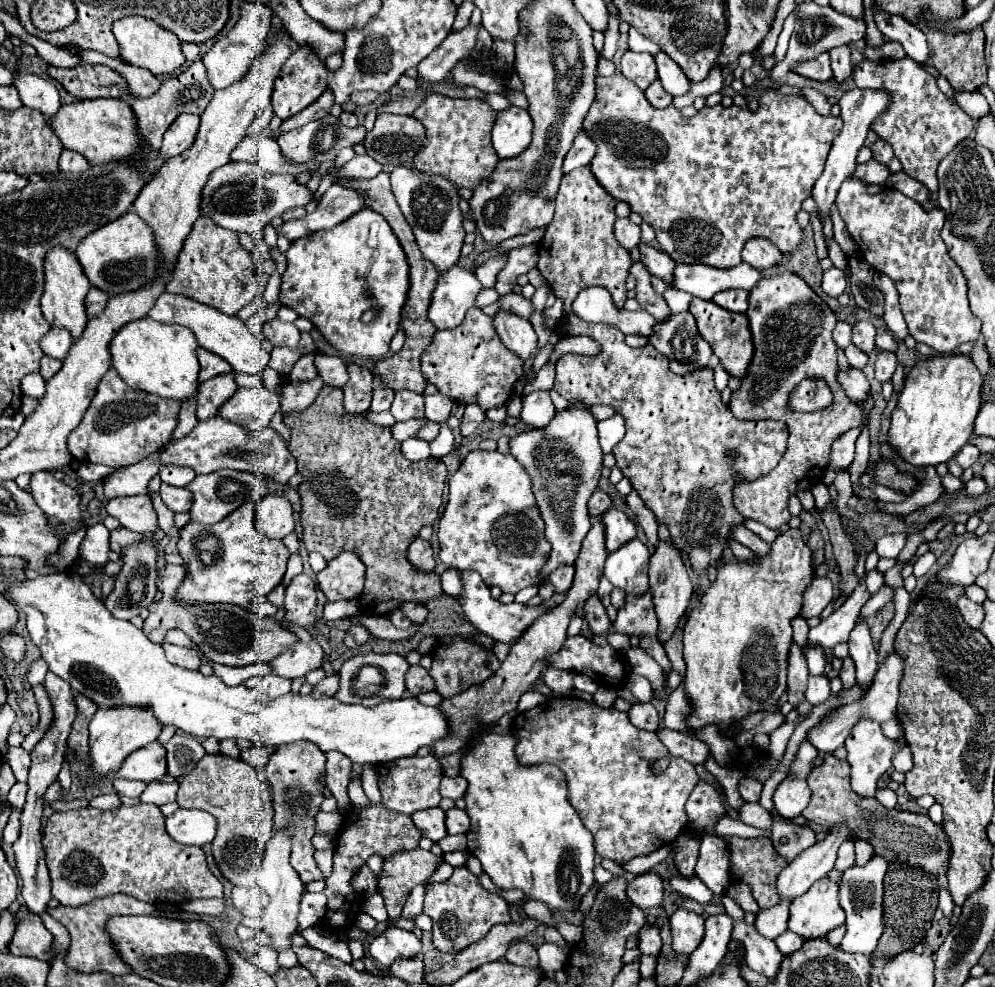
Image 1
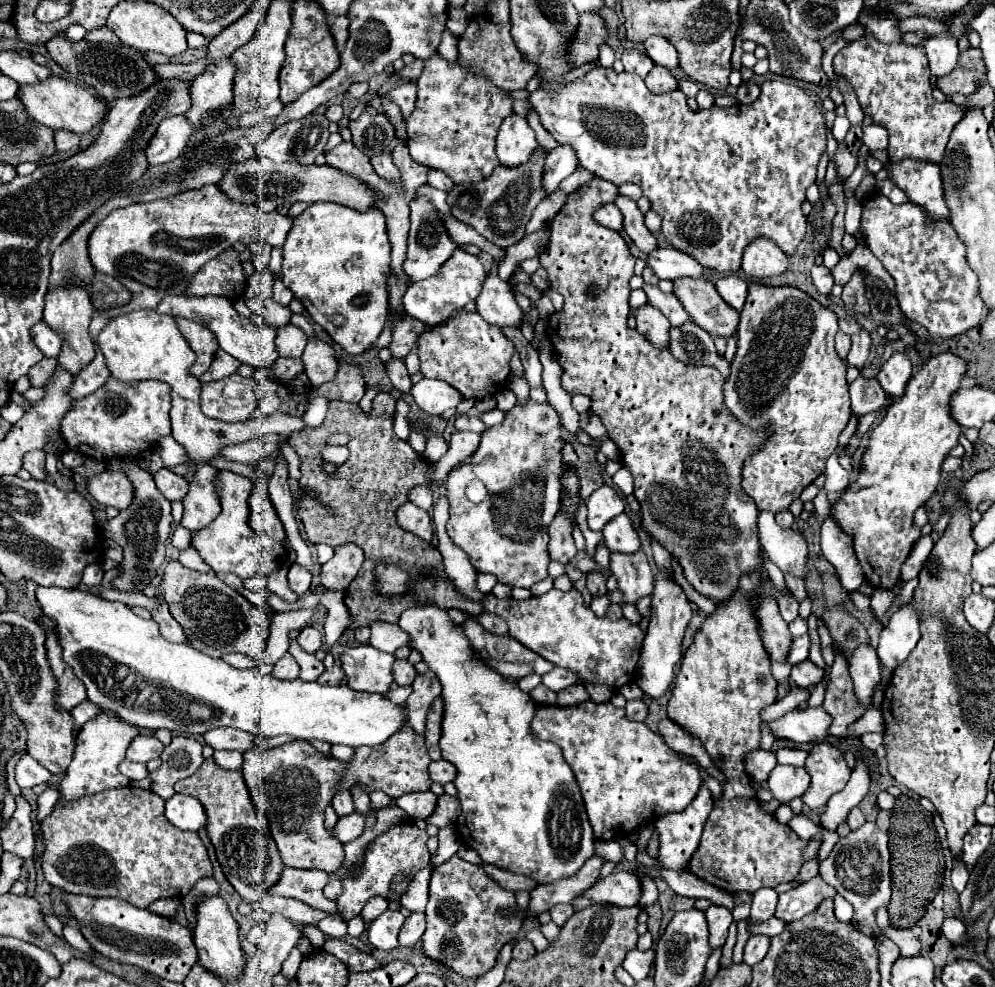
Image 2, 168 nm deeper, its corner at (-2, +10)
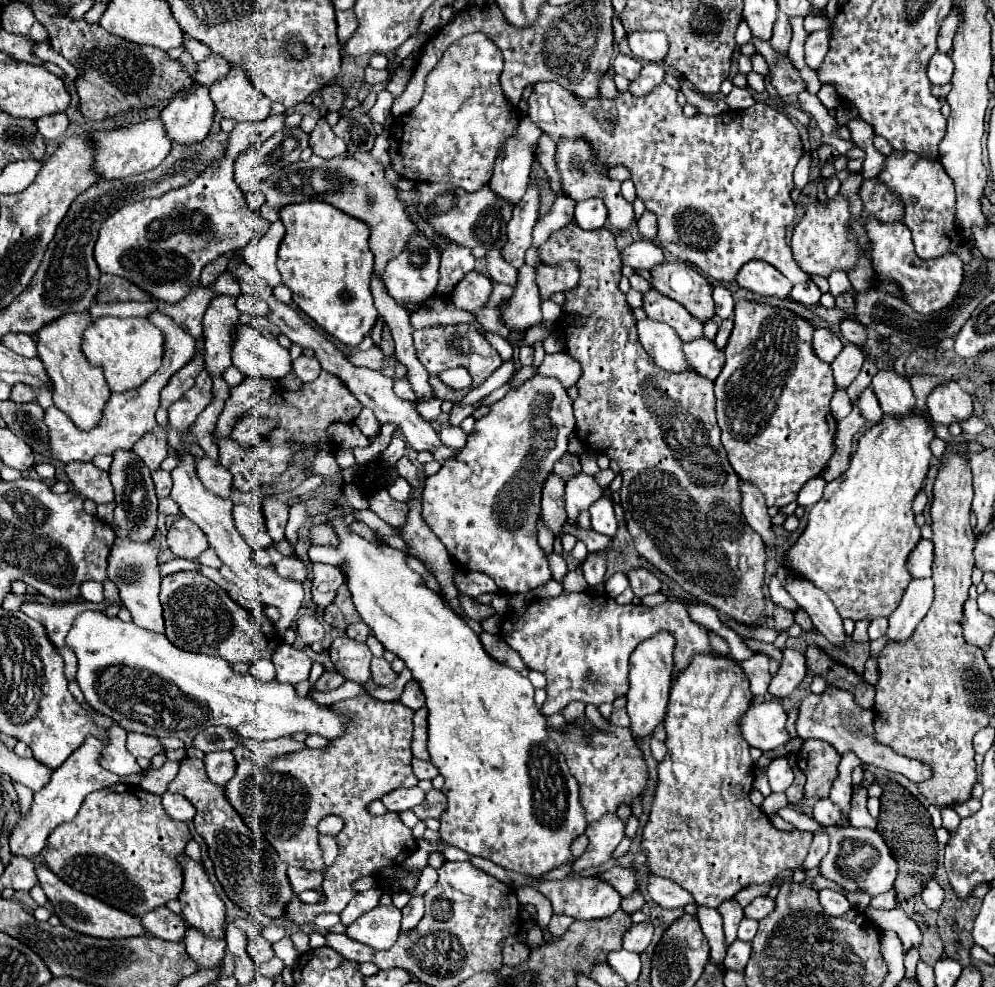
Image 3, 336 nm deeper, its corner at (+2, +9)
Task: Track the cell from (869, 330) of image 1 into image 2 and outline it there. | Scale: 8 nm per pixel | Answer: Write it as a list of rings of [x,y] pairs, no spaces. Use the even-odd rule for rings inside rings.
[[[862,328],[860,332],[852,334],[852,348],[850,354],[846,356],[846,364],[862,368],[870,360],[870,352],[872,352],[872,336],[866,328]]]

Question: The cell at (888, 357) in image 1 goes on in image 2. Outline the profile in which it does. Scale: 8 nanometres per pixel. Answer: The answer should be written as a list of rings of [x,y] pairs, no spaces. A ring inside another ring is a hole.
[[[894,352],[880,368],[878,372],[878,382],[884,388],[884,392],[888,392],[892,398],[900,398],[904,394],[904,386],[912,376],[912,364],[910,360],[900,354]]]

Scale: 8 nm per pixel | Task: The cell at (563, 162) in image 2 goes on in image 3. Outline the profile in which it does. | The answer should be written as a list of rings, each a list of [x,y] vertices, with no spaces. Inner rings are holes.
[[[530,183],[522,203],[514,207],[512,219],[508,221],[508,227],[506,227],[508,239],[506,239],[506,245],[500,249],[500,253],[506,259],[506,263],[510,263],[516,269],[524,265],[524,253],[528,251],[532,243],[532,227],[538,217],[536,213],[538,211],[538,193],[540,189],[536,187],[536,183]]]

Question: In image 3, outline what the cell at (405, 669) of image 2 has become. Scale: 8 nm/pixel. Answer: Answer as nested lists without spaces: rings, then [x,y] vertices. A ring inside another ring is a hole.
[[[374,657],[370,663],[370,671],[372,671],[372,681],[376,685],[388,685],[396,679],[396,673],[390,669],[390,663],[382,657]]]

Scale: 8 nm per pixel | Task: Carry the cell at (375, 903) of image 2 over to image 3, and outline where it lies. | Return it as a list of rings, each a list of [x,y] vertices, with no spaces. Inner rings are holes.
[[[376,887],[376,889],[370,889],[370,891],[362,891],[362,893],[356,893],[352,903],[348,903],[348,907],[344,907],[344,911],[340,913],[340,923],[342,925],[350,925],[354,923],[364,911],[370,911],[378,905],[380,901],[380,895],[382,891]]]

